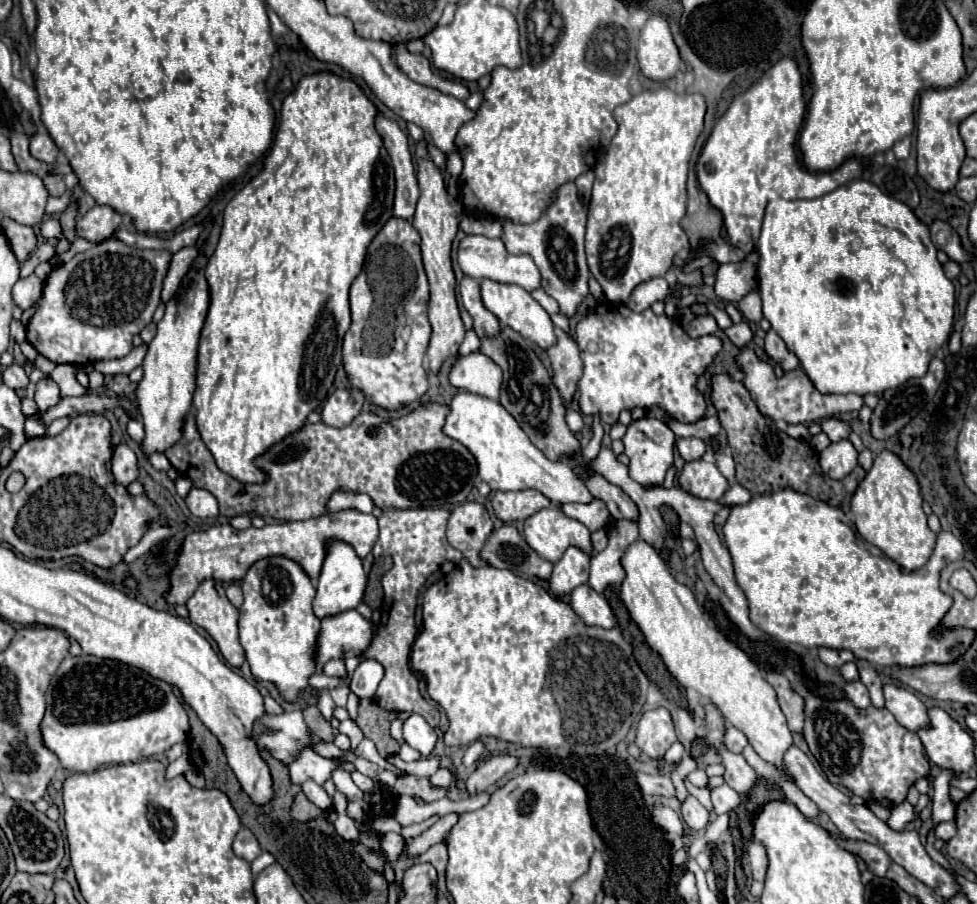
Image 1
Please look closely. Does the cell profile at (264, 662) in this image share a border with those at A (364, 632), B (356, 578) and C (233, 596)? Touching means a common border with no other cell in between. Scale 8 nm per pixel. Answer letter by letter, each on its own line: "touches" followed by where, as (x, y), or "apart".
A: touches (316, 644)
B: touches (312, 602)
C: touches (242, 593)

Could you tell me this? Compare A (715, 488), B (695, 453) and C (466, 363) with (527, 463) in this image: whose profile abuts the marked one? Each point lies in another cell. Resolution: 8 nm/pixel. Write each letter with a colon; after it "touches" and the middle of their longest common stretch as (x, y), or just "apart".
A: apart
B: apart
C: touches (478, 393)

